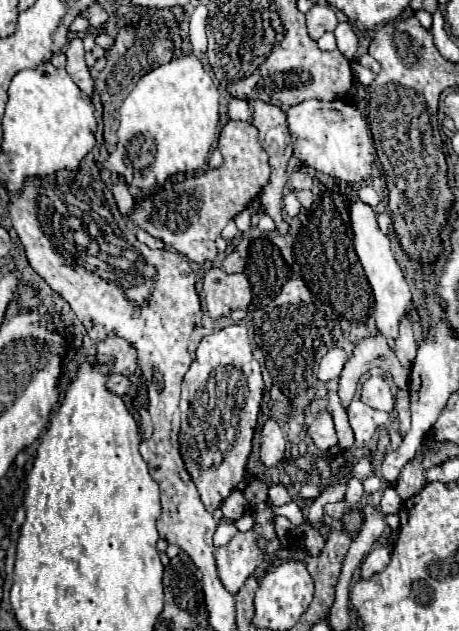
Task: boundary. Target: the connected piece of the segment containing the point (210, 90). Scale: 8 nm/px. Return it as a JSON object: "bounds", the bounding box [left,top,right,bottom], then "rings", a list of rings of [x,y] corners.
{"bounds":[107,54,219,192],"rings":[[[183,54],[147,72],[123,100],[119,114],[119,142],[107,160],[107,170],[149,192],[155,182],[161,184],[171,174],[201,170],[207,164],[211,144],[217,138],[219,90],[201,60]]]}

